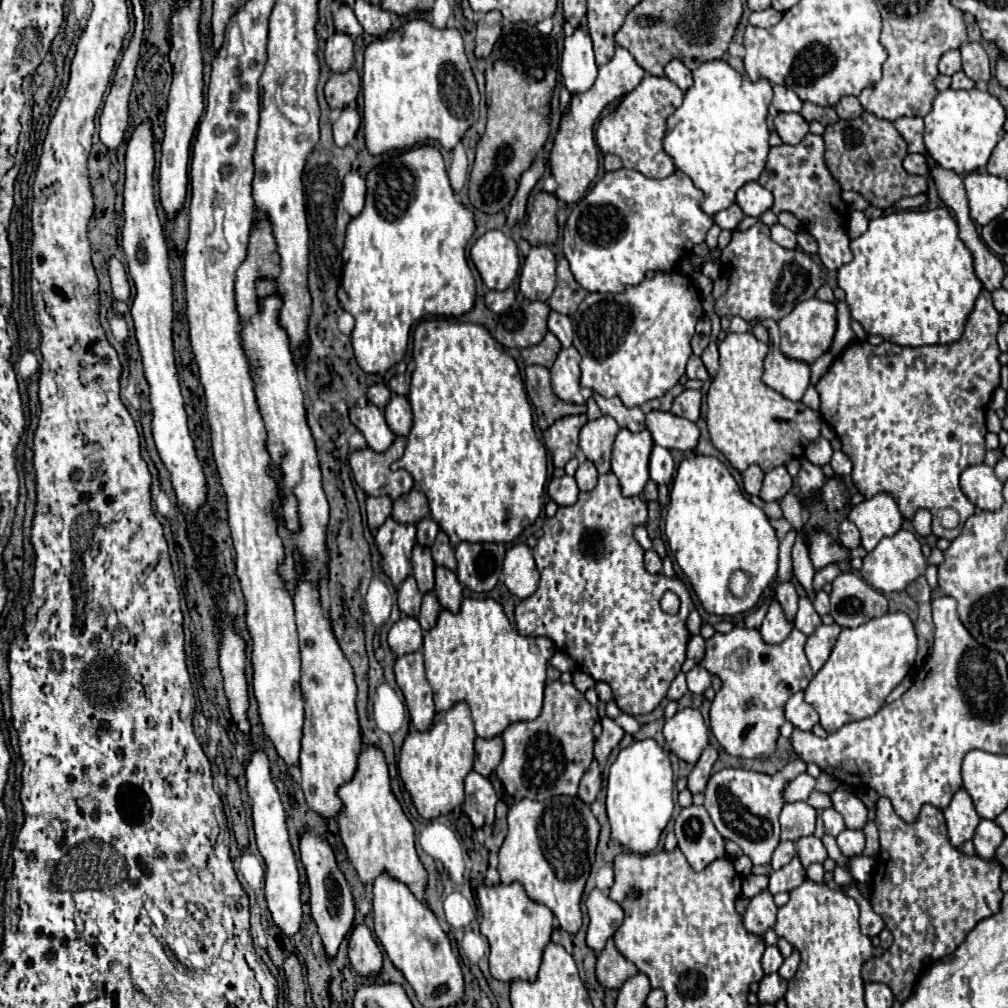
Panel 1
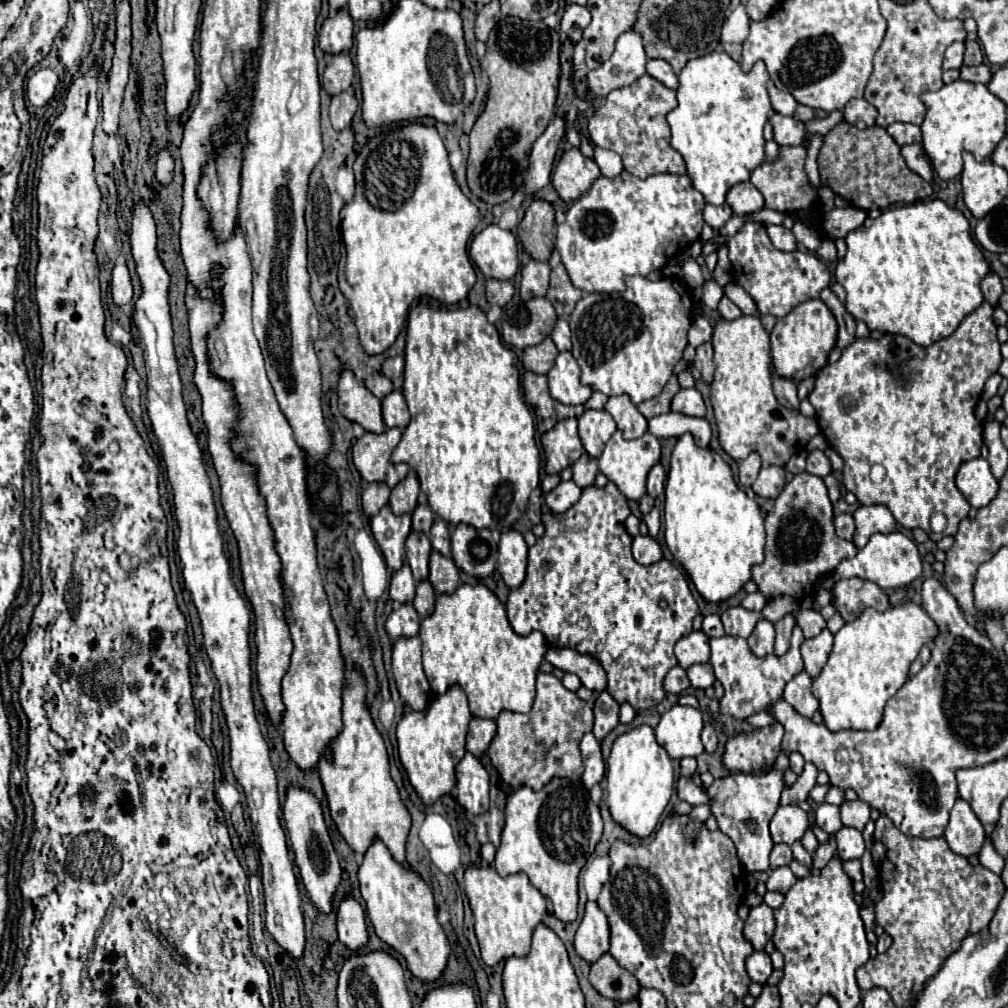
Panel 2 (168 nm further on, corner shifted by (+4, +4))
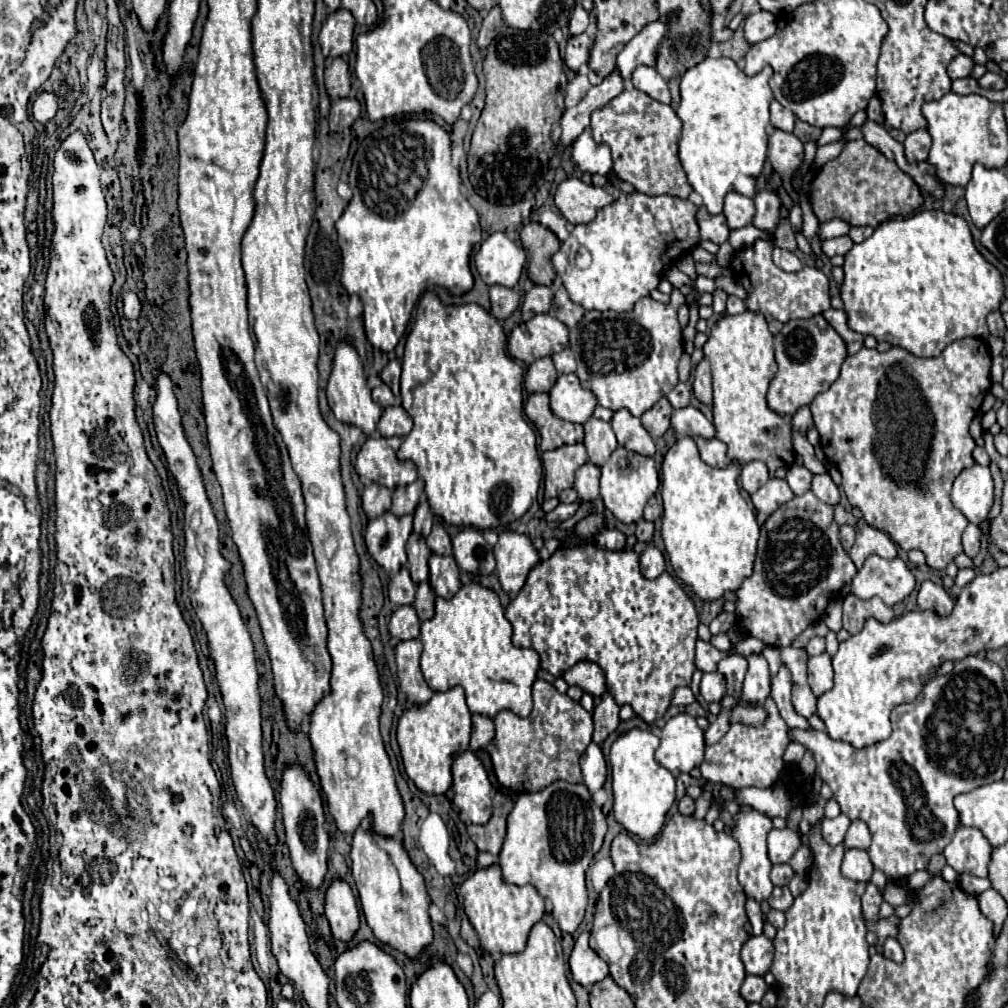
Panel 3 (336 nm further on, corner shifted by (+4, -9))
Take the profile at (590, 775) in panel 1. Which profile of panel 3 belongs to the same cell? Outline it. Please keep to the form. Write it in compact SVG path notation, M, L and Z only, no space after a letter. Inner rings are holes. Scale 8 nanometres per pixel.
M596 743L588 745L588 749L580 757L580 767L582 767L582 775L584 775L584 785L588 787L588 791L596 793L598 789L602 789L608 771L606 771L604 755Z

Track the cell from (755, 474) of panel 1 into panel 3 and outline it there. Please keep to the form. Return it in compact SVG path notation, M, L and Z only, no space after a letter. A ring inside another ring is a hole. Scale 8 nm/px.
M752 461L752 463L746 463L746 465L742 467L740 483L742 483L742 487L744 487L748 493L758 491L768 479L770 479L768 467L766 467L762 461Z

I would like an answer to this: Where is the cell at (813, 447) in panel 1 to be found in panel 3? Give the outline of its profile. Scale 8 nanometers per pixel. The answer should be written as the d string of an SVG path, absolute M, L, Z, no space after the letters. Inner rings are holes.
M820 473L820 475L814 475L812 477L812 489L810 489L820 501L824 503L830 503L830 505L836 505L840 501L840 491L838 487L834 485L832 477L828 473Z

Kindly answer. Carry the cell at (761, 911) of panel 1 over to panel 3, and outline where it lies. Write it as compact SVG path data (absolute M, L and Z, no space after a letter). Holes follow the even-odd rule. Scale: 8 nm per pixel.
M764 933L750 935L750 939L742 947L742 961L744 961L746 973L764 975L770 969L772 955L774 955L774 945Z

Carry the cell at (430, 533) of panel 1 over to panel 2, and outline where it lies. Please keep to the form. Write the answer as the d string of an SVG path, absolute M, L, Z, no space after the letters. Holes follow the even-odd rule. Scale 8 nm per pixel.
M422 498L420 504L416 506L416 510L412 512L412 530L416 530L416 532L428 532L430 526L432 526L432 522L434 522L434 518L436 516L430 510L428 502Z

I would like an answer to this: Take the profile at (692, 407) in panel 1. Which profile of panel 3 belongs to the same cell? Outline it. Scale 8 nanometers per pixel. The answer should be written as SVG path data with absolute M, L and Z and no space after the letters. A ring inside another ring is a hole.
M682 407L672 413L672 429L680 435L700 435L712 437L714 425L704 417L704 413L696 407Z

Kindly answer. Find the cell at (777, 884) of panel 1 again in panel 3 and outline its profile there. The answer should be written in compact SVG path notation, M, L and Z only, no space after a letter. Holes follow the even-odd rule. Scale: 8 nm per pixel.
M774 887L772 895L768 899L770 907L778 909L778 911L786 911L792 905L792 901L794 901L794 897L792 897L792 893L790 893L788 887Z

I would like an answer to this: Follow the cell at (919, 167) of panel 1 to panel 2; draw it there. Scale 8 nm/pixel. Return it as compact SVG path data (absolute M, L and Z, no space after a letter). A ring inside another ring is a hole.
M914 142L914 144L904 144L902 148L902 156L908 164L910 170L914 170L916 174L920 174L926 182L932 182L932 168L930 168L930 160L922 148L920 142Z

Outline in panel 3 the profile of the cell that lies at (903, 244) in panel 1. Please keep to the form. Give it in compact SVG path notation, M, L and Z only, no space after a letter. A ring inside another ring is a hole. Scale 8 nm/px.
M920 211L902 219L890 219L876 227L874 235L856 243L844 257L844 283L840 295L850 329L872 335L876 341L902 347L918 357L938 357L946 345L964 337L988 337L986 315L1000 307L1004 285L1000 271L974 247L968 223L944 211Z

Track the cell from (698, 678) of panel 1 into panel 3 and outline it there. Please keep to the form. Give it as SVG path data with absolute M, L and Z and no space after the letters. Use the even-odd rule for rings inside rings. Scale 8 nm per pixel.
M706 673L702 677L700 693L708 703L720 701L724 697L724 691L726 691L726 683L724 683L724 677L720 673Z

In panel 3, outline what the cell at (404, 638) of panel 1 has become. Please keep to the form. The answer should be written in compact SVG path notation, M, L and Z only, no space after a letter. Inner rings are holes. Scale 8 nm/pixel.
M398 607L392 613L388 631L398 641L418 639L418 635L420 635L420 619L418 619L414 607Z

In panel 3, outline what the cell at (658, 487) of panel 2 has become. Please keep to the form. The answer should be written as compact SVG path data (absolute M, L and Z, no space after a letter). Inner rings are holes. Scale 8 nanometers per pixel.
M652 497L652 499L646 503L646 507L644 507L644 519L656 521L658 517L660 517L660 505L658 505L658 499Z

